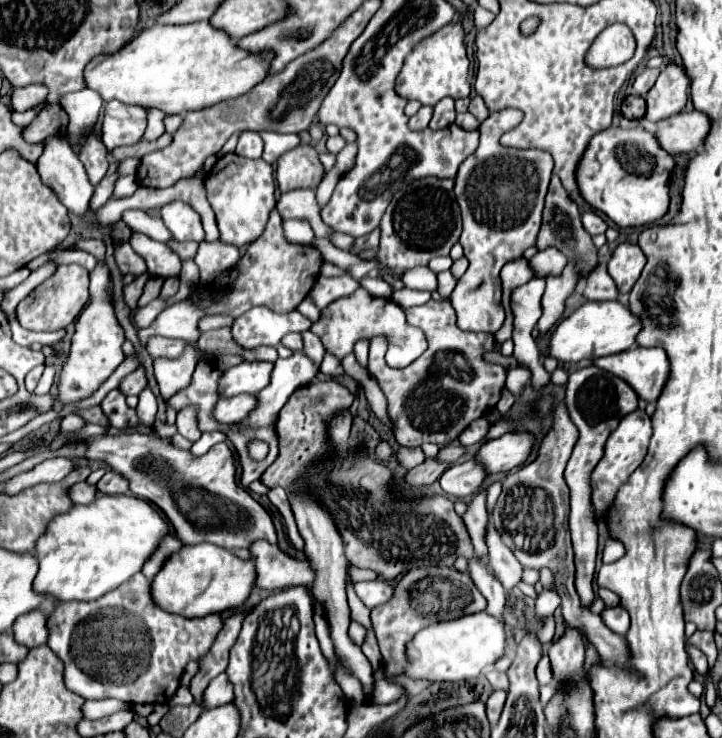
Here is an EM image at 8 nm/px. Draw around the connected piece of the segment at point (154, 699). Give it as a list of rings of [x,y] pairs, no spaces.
[[[138,573],[132,575],[122,587],[108,591],[102,599],[88,603],[58,603],[48,615],[48,647],[64,663],[64,683],[70,691],[84,699],[106,699],[114,697],[124,703],[168,703],[184,673],[186,663],[200,659],[212,645],[214,635],[222,629],[220,615],[206,615],[202,618],[185,618],[162,611],[150,597],[148,579]]]

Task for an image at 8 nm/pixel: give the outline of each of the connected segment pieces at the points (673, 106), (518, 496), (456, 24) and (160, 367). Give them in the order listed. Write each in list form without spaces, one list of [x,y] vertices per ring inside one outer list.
[[[668,63],[646,95],[646,119],[660,121],[680,113],[688,99],[688,87],[690,77],[686,75],[686,69],[676,63]]]
[[[560,401],[554,409],[554,421],[548,433],[544,435],[538,457],[532,463],[522,465],[518,471],[510,473],[502,483],[502,493],[492,509],[492,527],[500,533],[502,541],[516,559],[530,569],[548,567],[554,573],[558,595],[562,599],[562,615],[568,625],[574,625],[584,631],[588,643],[592,643],[604,665],[614,665],[630,669],[630,651],[622,635],[610,631],[600,615],[594,615],[590,609],[580,605],[580,597],[574,589],[574,553],[570,543],[568,513],[570,513],[570,489],[564,479],[564,467],[570,459],[572,447],[578,441],[578,429],[574,427],[566,403]]]
[[[452,19],[442,31],[430,35],[430,39],[422,39],[410,55],[404,59],[404,67],[396,79],[396,93],[404,99],[416,99],[422,105],[436,105],[444,97],[460,99],[470,95],[470,77],[468,77],[468,57],[464,49],[464,29],[458,19]]]
[[[186,347],[178,359],[154,359],[154,375],[160,385],[164,399],[170,399],[176,391],[182,391],[190,385],[192,373],[196,367],[196,349]]]

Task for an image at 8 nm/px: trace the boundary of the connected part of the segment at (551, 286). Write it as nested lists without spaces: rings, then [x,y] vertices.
[[[566,265],[566,269],[562,271],[560,277],[546,279],[546,293],[542,297],[544,313],[538,321],[540,333],[544,333],[556,325],[556,321],[560,319],[560,315],[564,311],[564,301],[576,289],[578,281],[580,281],[580,275],[572,265]]]

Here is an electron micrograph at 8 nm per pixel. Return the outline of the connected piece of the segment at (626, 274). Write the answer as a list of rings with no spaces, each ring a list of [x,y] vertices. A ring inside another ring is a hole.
[[[620,243],[608,261],[608,273],[618,283],[622,295],[630,293],[632,285],[638,281],[642,267],[646,265],[646,255],[634,243]]]

